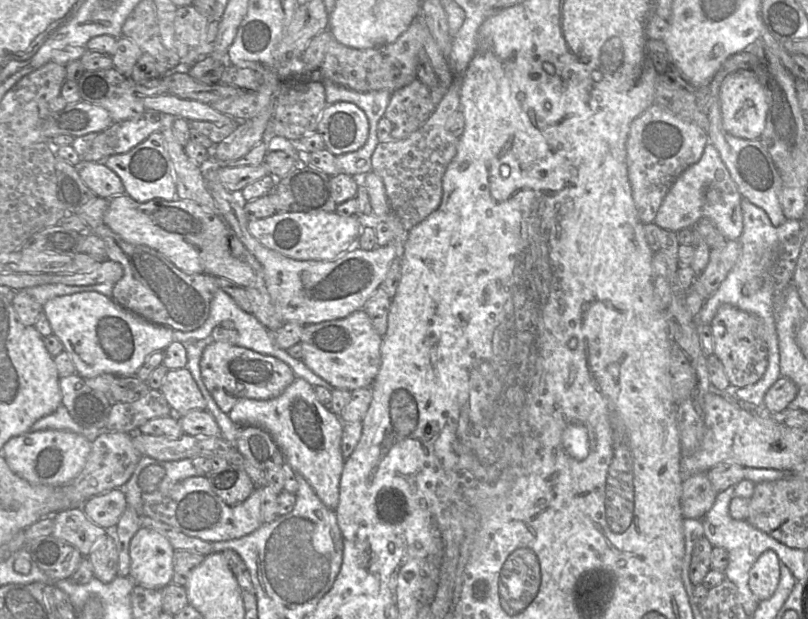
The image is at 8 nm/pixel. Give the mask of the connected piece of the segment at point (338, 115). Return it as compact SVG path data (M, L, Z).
M336 102L324 108L316 133L324 141L325 150L337 156L360 149L370 131L365 112L352 102Z

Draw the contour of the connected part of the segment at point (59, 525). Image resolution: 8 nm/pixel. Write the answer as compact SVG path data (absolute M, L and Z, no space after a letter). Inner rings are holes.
M82 507L58 511L53 516L52 535L75 546L81 554L87 556L94 544L107 530L92 522Z

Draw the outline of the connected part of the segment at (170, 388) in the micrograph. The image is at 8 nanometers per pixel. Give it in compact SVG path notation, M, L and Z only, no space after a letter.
M171 369L167 372L161 393L177 415L191 410L206 410L206 401L188 369Z

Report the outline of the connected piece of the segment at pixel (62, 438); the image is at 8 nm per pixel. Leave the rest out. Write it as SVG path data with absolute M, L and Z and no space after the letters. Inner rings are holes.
M31 430L10 438L1 449L1 455L21 478L34 484L60 486L80 474L90 450L91 442L81 434L66 430Z

